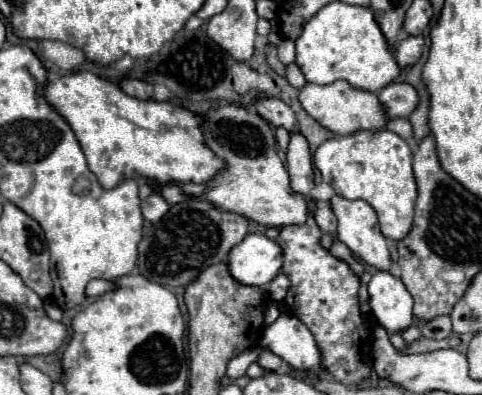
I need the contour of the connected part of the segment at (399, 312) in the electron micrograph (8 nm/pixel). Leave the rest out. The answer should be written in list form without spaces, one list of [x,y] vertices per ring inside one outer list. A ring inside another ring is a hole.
[[[377,271],[367,291],[373,315],[389,333],[399,333],[413,323],[413,297],[401,277],[389,271]]]

